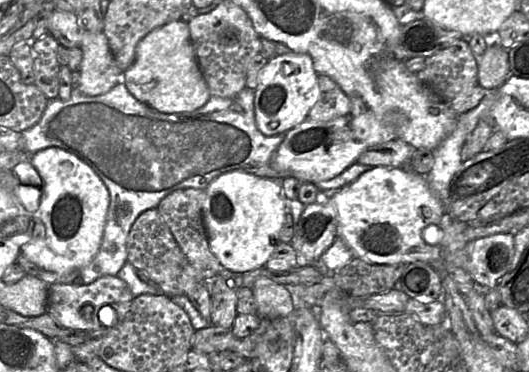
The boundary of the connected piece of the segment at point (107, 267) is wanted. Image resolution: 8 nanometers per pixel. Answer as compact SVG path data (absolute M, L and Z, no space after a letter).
M121 81L109 92L99 96L86 96L78 89L73 89L68 100L50 100L41 119L22 132L23 150L34 154L46 148L57 147L74 153L98 174L110 194L107 223L98 252L74 282L63 284L87 285L102 276L117 276L128 261L126 242L135 220L142 212L157 208L167 195L176 190L205 190L216 177L233 170L279 180L279 173L271 167L271 160L284 134L265 136L259 131L254 115L254 95L254 90L250 88L244 88L230 98L211 95L207 103L197 110L165 114L137 100Z

